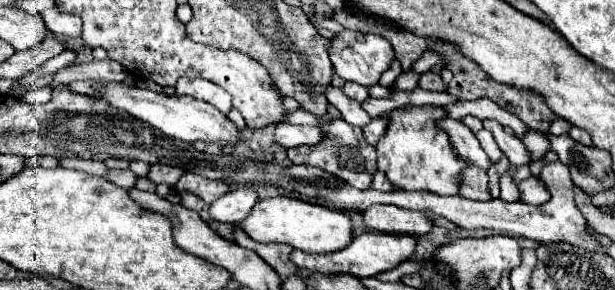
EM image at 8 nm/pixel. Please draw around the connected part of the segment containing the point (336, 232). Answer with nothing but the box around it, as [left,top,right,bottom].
[240,197,352,253]

